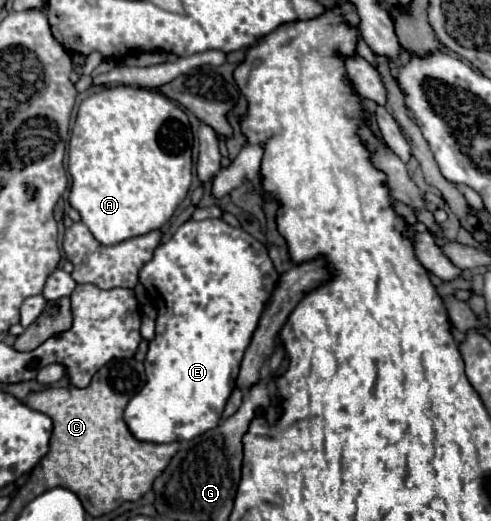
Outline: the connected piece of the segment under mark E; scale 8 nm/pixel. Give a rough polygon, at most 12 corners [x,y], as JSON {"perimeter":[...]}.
{"perimeter":[[187,221],[139,271],[157,307],[139,441],[217,427],[275,281],[265,245]]}

